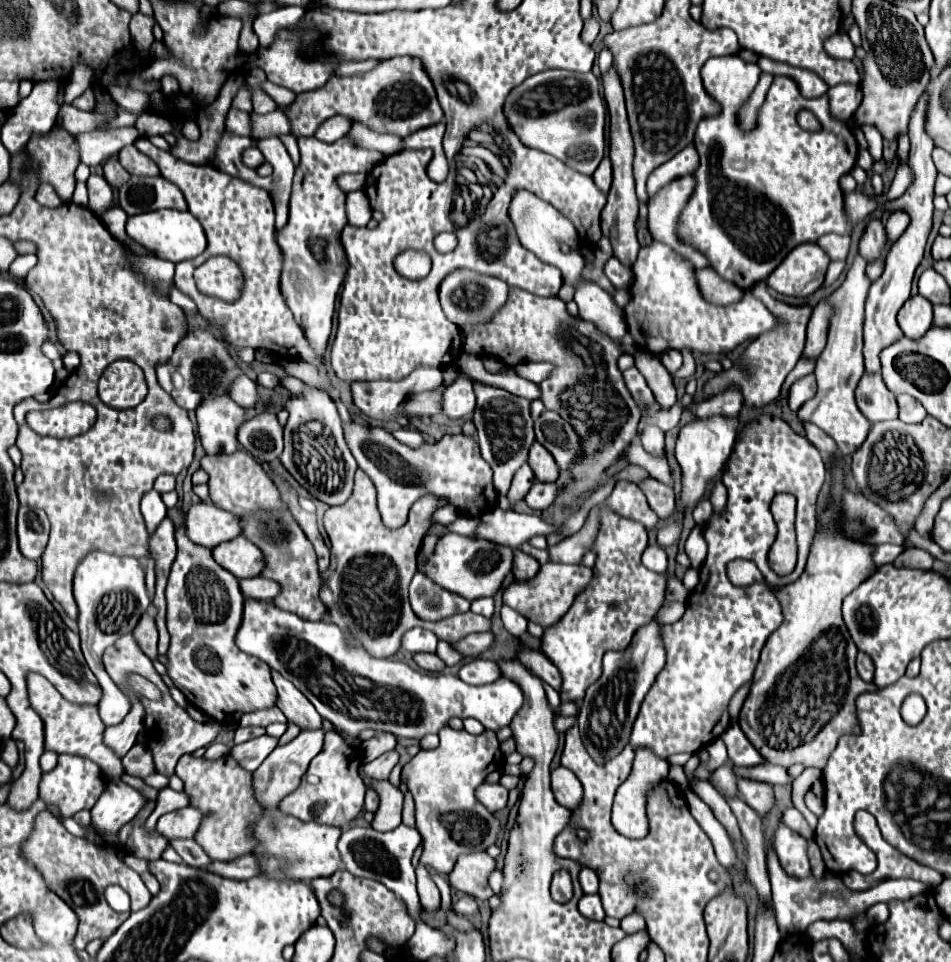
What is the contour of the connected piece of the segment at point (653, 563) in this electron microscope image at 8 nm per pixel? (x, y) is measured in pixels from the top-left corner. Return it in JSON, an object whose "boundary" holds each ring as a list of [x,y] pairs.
{"boundary":[[[658,544],[648,546],[648,548],[644,550],[644,554],[642,554],[642,564],[644,564],[648,570],[652,570],[652,572],[664,574],[664,572],[666,572],[666,566],[668,566],[664,548],[658,546]]]}

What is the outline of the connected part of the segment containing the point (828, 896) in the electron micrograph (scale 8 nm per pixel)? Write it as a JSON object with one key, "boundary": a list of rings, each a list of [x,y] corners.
{"boundary":[[[772,848],[768,850],[766,860],[768,860],[768,876],[770,876],[770,884],[772,884],[772,904],[776,910],[776,920],[778,920],[782,936],[786,936],[788,932],[804,932],[816,920],[852,922],[854,918],[858,918],[862,912],[866,912],[866,908],[870,908],[876,902],[910,900],[912,896],[932,890],[930,884],[922,884],[922,882],[914,882],[914,880],[886,880],[874,888],[854,892],[854,890],[846,888],[842,878],[838,874],[832,874],[830,870],[826,870],[820,880],[814,878],[813,875],[808,878],[794,878],[794,876],[786,874]]]}

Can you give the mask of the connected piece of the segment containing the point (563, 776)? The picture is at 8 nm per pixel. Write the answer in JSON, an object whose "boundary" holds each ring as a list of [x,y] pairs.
{"boundary":[[[558,766],[556,770],[552,770],[550,776],[550,784],[552,784],[552,792],[554,798],[566,806],[566,808],[576,808],[578,802],[582,800],[582,784],[580,780],[564,766]]]}

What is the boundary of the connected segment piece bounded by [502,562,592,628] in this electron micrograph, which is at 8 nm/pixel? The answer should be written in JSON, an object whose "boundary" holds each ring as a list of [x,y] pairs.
{"boundary":[[[546,562],[540,566],[540,570],[534,578],[514,580],[510,586],[506,586],[502,600],[504,600],[504,604],[508,604],[516,612],[520,612],[524,618],[540,624],[542,628],[550,628],[552,624],[556,624],[560,620],[560,616],[564,616],[568,612],[568,608],[572,606],[578,592],[582,592],[590,580],[592,580],[592,568],[578,566],[578,564],[570,566],[570,564]]]}

